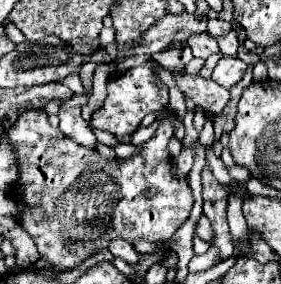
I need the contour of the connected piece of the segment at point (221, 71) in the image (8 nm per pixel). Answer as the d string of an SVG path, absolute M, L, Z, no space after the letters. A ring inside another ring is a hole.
M222 56L212 72L212 80L224 88L232 88L234 84L238 84L242 80L244 72L246 72L246 62L242 62L240 58Z

